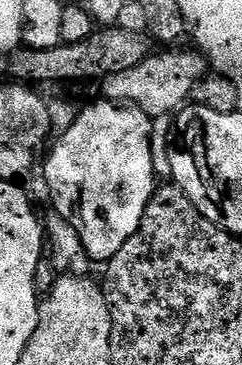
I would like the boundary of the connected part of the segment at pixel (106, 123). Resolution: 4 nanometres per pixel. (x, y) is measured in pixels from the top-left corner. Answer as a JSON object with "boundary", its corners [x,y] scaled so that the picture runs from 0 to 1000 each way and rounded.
{"boundary":[[[409,271],[397,288],[360,288],[302,348],[223,389],[227,411],[198,425],[194,455],[178,463],[211,551],[227,559],[215,562],[223,581],[248,584],[306,622],[318,644],[335,644],[335,666],[393,721],[463,715],[483,688],[517,677],[533,652],[574,630],[599,567],[649,515],[620,438],[558,441],[558,318],[554,296],[438,271]]]}

